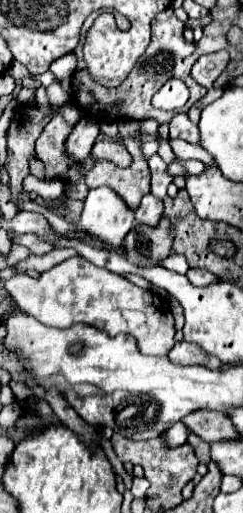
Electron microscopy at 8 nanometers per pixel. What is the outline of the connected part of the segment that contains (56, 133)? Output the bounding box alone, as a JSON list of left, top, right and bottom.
[36,115,90,201]

